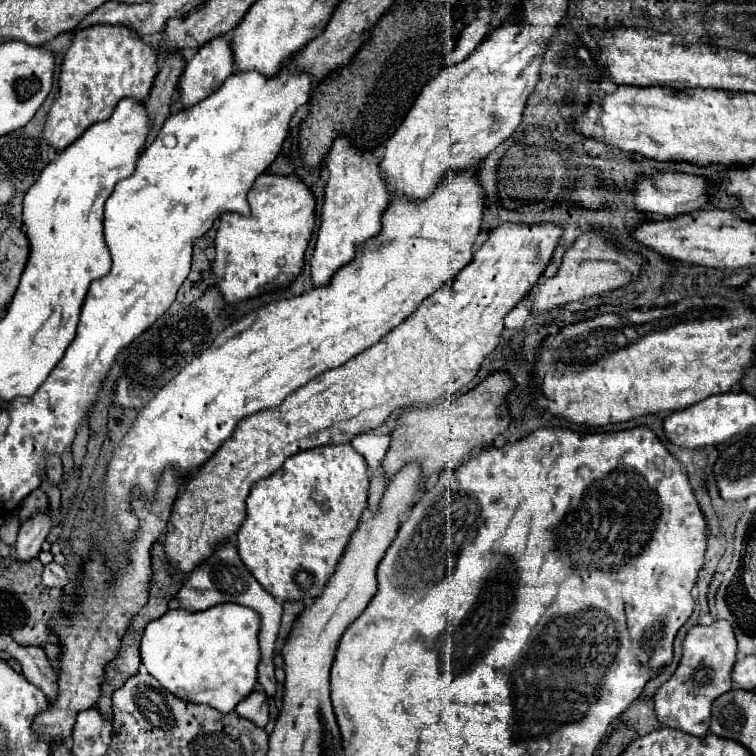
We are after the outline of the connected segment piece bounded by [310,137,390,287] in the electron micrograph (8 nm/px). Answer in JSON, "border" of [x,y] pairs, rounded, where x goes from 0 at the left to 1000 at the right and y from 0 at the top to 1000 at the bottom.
{"border":[[[447,181],[442,187],[431,208],[431,224],[437,237],[429,253],[426,295],[410,345],[415,380],[431,380],[439,364],[471,340],[471,329],[503,308],[505,284],[516,269],[516,255],[505,239],[497,208],[489,202],[479,205],[476,200],[466,197],[458,181]]]}

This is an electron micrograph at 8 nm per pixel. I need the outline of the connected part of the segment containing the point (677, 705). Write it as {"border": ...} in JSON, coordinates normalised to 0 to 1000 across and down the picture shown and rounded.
{"border":[[[963,821],[942,827],[918,827],[905,843],[905,861],[892,893],[865,917],[868,951],[878,962],[907,967],[910,972],[934,972],[939,959],[939,935],[947,922],[968,911],[966,888],[974,877],[974,845]]]}

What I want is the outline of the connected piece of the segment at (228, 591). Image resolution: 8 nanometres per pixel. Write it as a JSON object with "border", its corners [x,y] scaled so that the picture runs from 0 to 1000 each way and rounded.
{"border":[[[302,716],[294,724],[286,726],[286,731],[270,742],[251,763],[243,769],[241,779],[235,787],[225,795],[225,806],[254,806],[254,808],[270,808],[275,803],[283,803],[288,798],[317,798],[328,800],[336,808],[344,811],[347,816],[347,835],[344,835],[344,858],[347,858],[347,874],[344,874],[344,890],[341,890],[341,903],[347,906],[349,917],[354,922],[365,919],[365,898],[362,898],[362,877],[360,877],[360,861],[362,861],[362,848],[368,840],[370,829],[370,816],[373,816],[373,798],[365,795],[354,782],[347,779],[347,774],[328,758],[323,745],[315,737],[312,724]]]}

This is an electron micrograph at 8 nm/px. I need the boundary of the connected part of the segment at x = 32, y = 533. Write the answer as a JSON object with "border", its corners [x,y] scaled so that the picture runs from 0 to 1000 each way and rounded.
{"border":[[[45,681],[40,684],[24,702],[24,716],[19,721],[19,729],[26,742],[42,742],[53,734],[56,718],[61,716],[66,705],[66,684],[61,681]]]}

